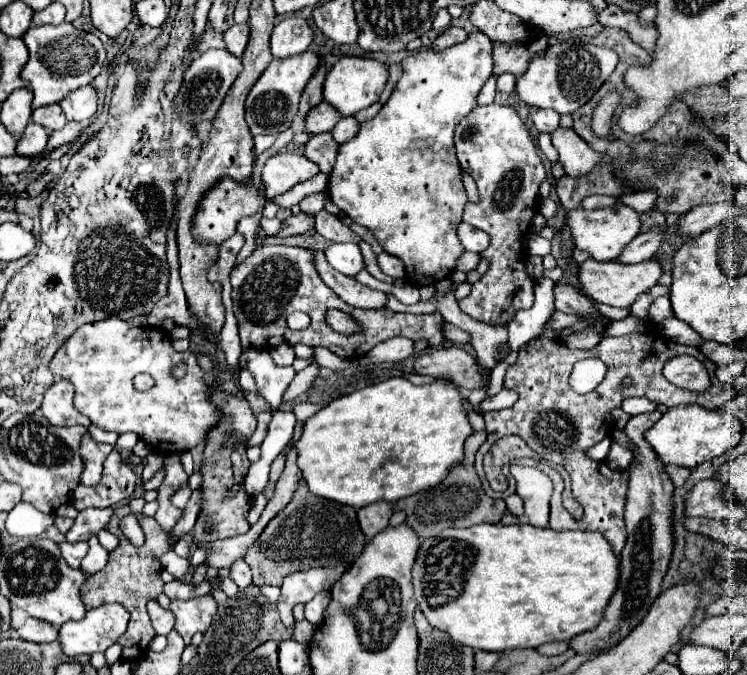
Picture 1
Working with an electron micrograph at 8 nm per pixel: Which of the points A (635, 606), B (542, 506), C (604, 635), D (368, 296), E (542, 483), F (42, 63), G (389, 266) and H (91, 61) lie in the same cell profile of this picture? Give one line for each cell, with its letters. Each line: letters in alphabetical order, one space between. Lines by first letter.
A C
B E
D
F H
G

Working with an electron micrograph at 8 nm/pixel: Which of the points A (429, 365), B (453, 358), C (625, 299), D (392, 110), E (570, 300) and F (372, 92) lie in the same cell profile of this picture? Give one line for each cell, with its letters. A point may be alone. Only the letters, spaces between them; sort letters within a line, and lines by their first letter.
A B
C
D
E
F

